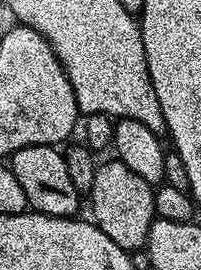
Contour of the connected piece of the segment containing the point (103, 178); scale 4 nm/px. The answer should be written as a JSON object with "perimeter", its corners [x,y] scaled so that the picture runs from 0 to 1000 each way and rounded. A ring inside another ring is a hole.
{"perimeter":[[[582,589],[507,596],[478,633],[478,663],[458,678],[438,741],[468,830],[557,885],[597,919],[632,930],[701,926],[726,904],[756,826],[776,811],[766,789],[771,689],[721,674],[672,633],[627,619]]]}

